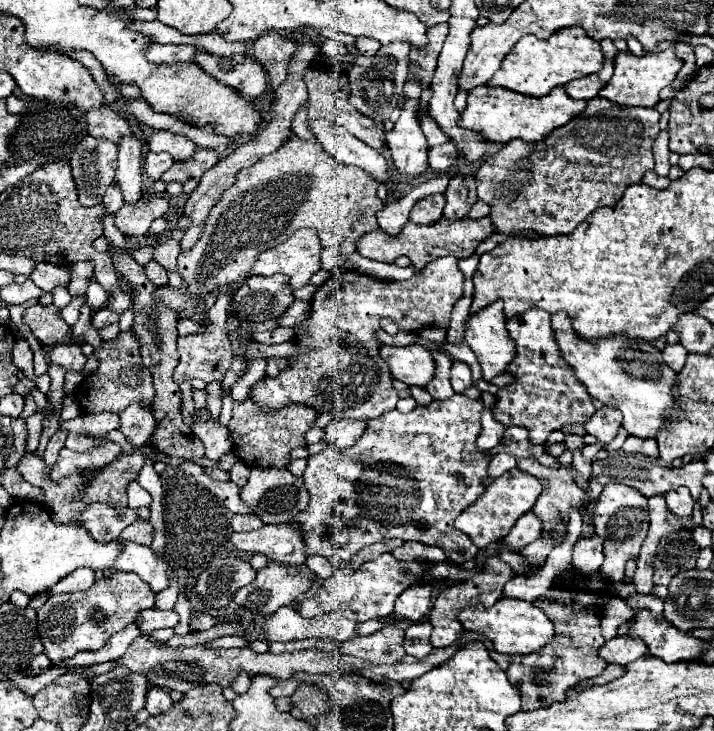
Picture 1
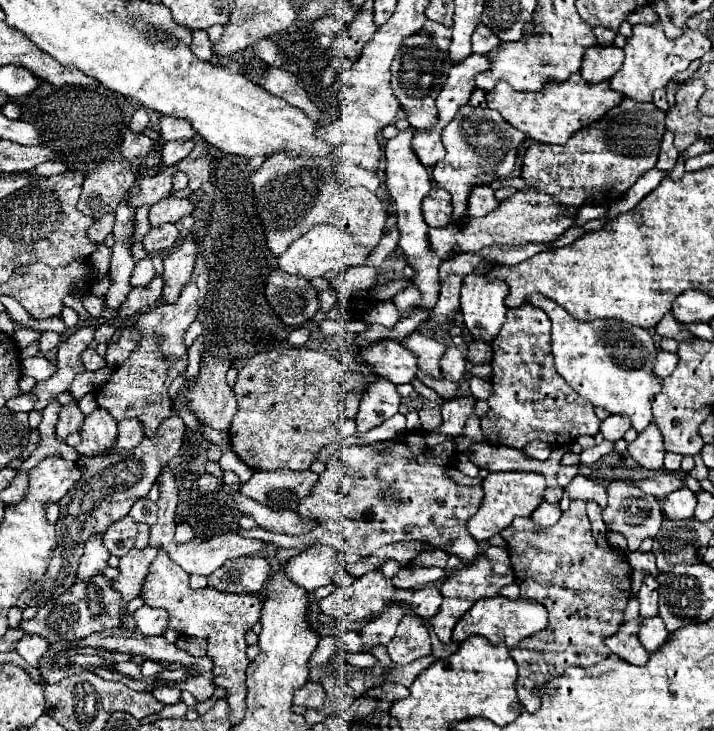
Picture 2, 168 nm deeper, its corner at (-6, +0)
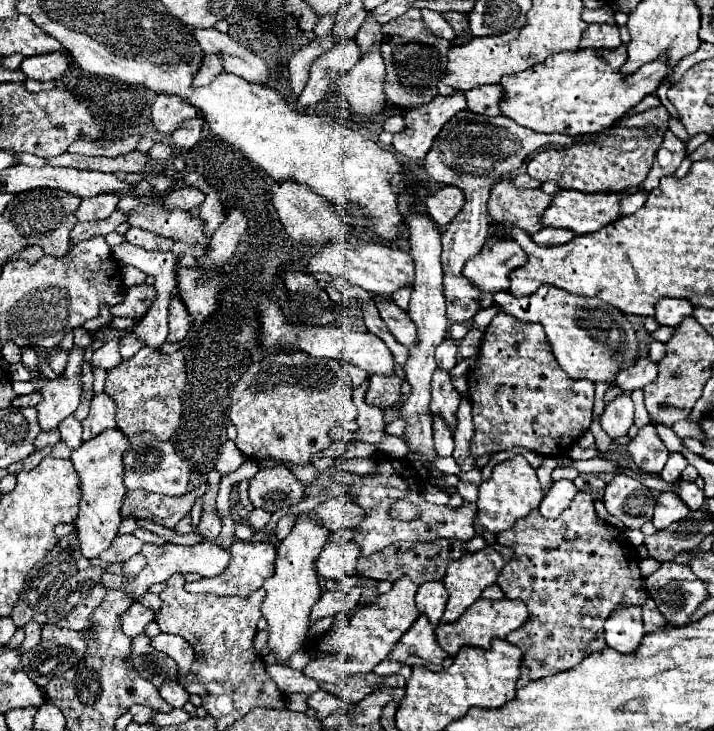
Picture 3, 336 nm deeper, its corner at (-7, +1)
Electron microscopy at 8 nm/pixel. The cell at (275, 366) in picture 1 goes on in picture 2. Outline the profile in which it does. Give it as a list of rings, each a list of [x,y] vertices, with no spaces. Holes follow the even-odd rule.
[[[284,348],[252,356],[234,382],[234,394],[238,398],[238,412],[230,426],[234,452],[252,470],[308,470],[316,460],[318,450],[338,440],[336,422],[342,418],[344,400],[344,392],[338,382],[342,372],[344,364],[340,364],[332,354],[308,348]]]

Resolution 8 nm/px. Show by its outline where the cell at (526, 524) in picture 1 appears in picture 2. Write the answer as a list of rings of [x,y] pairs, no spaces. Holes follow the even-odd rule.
[[[542,502],[530,516],[530,520],[534,520],[534,524],[538,524],[538,528],[548,528],[548,526],[554,526],[558,522],[558,518],[562,516],[558,504],[548,504],[548,502]]]

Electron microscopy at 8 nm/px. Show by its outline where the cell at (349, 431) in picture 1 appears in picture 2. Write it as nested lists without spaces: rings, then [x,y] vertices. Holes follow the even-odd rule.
[[[378,378],[362,396],[360,410],[354,418],[356,436],[364,436],[374,426],[392,418],[398,412],[398,408],[400,408],[400,396],[396,392],[396,386],[384,378]]]

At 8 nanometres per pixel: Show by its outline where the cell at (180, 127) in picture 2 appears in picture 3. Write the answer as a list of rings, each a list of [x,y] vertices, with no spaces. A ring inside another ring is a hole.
[[[157,95],[151,107],[151,119],[157,131],[173,133],[185,119],[197,117],[197,109],[175,95]]]

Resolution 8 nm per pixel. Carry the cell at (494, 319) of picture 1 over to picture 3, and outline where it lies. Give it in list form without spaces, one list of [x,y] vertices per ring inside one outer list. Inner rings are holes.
[[[487,239],[481,251],[471,257],[463,275],[481,291],[481,307],[493,305],[493,295],[509,289],[509,273],[527,263],[525,251],[513,239]]]

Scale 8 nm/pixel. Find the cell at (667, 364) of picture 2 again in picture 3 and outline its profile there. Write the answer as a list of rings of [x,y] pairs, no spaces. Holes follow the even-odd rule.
[[[639,357],[635,361],[635,367],[627,367],[627,371],[619,373],[619,379],[615,379],[615,385],[623,391],[635,391],[649,385],[657,375],[657,365],[651,363],[649,357]]]

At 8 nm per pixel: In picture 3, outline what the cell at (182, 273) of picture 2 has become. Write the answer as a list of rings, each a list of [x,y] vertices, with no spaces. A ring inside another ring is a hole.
[[[177,293],[171,295],[171,305],[169,305],[169,337],[167,343],[181,343],[191,329],[191,317],[179,299]]]

